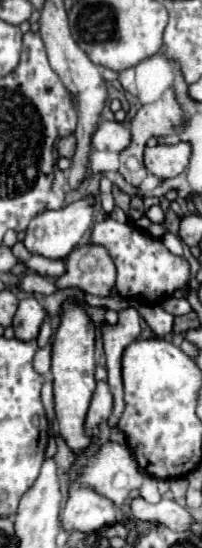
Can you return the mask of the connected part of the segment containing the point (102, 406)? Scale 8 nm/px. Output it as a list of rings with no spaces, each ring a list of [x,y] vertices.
[[[98,381],[90,407],[88,407],[88,413],[86,413],[86,427],[90,427],[90,429],[98,427],[100,423],[104,423],[110,417],[110,413],[112,413],[112,395],[110,395],[108,383]]]

